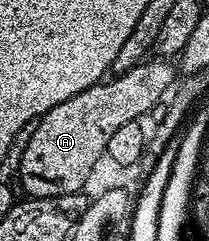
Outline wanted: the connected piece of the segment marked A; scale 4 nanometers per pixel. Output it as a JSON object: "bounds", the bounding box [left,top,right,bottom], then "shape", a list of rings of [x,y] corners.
{"bounds":[20,60,177,198],"shape":[[[145,60],[140,63],[140,65],[135,66],[134,68],[130,68],[130,72],[126,72],[125,74],[121,74],[119,76],[113,77],[111,80],[113,82],[108,82],[109,80],[101,80],[96,83],[95,86],[91,86],[90,88],[84,89],[82,92],[78,92],[77,94],[69,94],[66,100],[62,100],[57,106],[54,108],[50,108],[49,110],[44,111],[44,115],[39,121],[35,123],[31,127],[30,133],[27,135],[28,143],[24,146],[24,151],[20,154],[20,182],[24,185],[24,190],[29,194],[32,198],[64,198],[67,194],[76,194],[80,189],[83,188],[84,185],[88,182],[88,177],[92,174],[92,169],[95,168],[96,165],[99,164],[100,158],[105,157],[106,151],[108,149],[108,145],[110,144],[110,136],[114,136],[117,132],[122,128],[122,124],[130,124],[131,122],[143,119],[143,114],[147,112],[147,110],[152,110],[156,105],[159,104],[160,101],[164,98],[164,93],[167,92],[168,89],[172,86],[172,81],[175,80],[177,71],[174,69],[172,71],[171,61],[168,60],[156,60],[160,62],[152,62],[153,60]]]}

